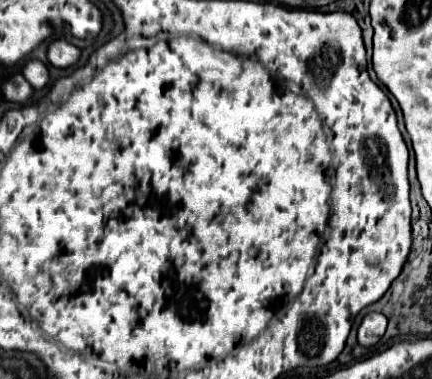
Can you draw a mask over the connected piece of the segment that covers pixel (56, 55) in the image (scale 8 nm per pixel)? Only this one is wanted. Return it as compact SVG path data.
M55 39L49 43L49 61L55 67L69 69L79 63L79 57L81 57L81 51L65 39Z

